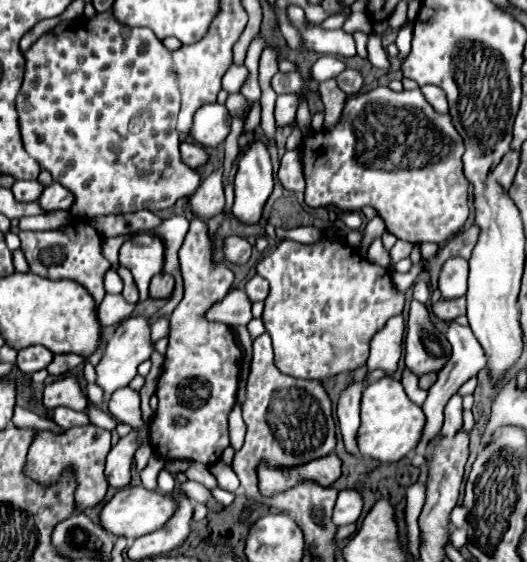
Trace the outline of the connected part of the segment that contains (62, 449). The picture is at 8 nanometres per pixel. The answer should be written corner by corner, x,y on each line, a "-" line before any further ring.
84,425
84,427
72,427
66,433
50,433
50,431
40,431
36,433
30,451
28,451
28,463
26,463
26,473
30,477
34,477
36,481
48,485
54,483
60,473
68,467
74,467
76,473
76,503
78,509
84,511
88,507
96,507
98,503
102,503
106,489
108,489
108,481
104,475
104,461
108,455
108,449
112,447
110,443
110,431
100,429
96,425

